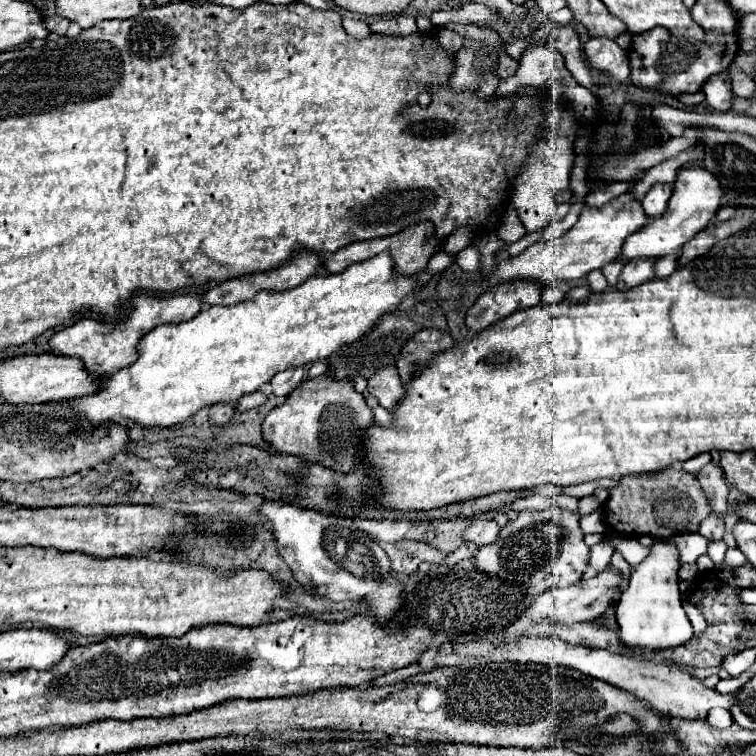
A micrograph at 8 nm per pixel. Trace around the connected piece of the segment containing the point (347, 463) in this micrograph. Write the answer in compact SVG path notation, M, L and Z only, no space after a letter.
M317 377L303 381L283 405L269 411L263 421L263 439L277 453L297 455L331 471L363 471L365 475L373 475L375 469L369 467L365 451L361 451L365 449L361 441L365 439L365 431L371 425L375 425L373 413L367 407L363 395L353 389L353 383Z

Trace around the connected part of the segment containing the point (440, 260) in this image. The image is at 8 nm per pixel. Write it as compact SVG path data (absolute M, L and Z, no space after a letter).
M444 251L438 252L429 261L427 270L434 274L438 274L446 269L448 266L453 264L455 258L455 255L448 254Z

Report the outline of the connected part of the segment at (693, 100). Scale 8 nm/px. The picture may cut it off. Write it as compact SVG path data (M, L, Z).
M697 91L697 93L681 93L681 95L677 95L677 101L683 103L683 105L699 105L703 99L705 99L705 93L703 93L703 91Z

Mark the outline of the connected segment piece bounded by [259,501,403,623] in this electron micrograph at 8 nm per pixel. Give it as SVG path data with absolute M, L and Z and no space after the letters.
M263 501L259 513L273 525L277 551L301 585L315 589L317 595L331 601L367 599L379 623L389 621L403 605L403 585L389 571L385 551L367 533L345 523L341 517L323 515L313 509L307 511L291 503Z

